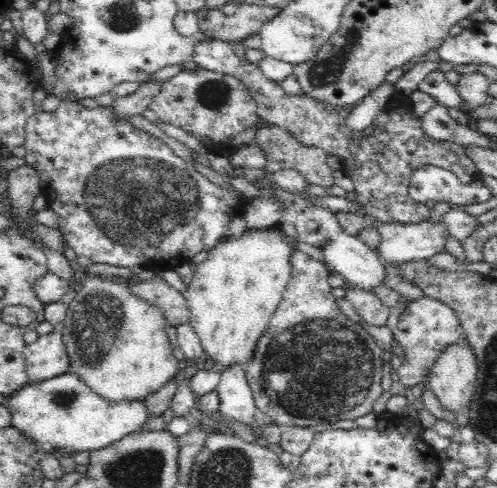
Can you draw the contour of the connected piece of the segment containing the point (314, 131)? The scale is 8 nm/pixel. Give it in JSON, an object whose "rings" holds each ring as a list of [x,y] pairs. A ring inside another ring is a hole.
{"rings":[[[210,39],[209,41],[202,41],[201,43],[202,44],[200,44],[200,42],[197,41],[196,52],[194,52],[194,62],[196,62],[196,64],[200,64],[202,69],[222,73],[225,75],[230,75],[238,79],[238,81],[240,81],[240,83],[242,83],[242,85],[244,85],[244,87],[246,87],[246,89],[250,91],[250,95],[252,95],[252,99],[254,99],[254,103],[256,103],[256,113],[258,113],[259,118],[265,120],[266,122],[275,124],[276,126],[279,126],[284,130],[287,130],[292,136],[294,136],[294,138],[297,138],[302,144],[305,144],[306,146],[320,147],[322,150],[324,150],[328,157],[336,156],[338,157],[338,159],[340,159],[340,161],[342,161],[343,173],[346,176],[348,176],[348,178],[351,178],[353,180],[354,191],[357,194],[359,206],[362,207],[362,211],[364,211],[364,218],[367,224],[410,224],[414,222],[417,223],[420,222],[420,220],[426,220],[430,218],[430,209],[425,204],[420,204],[419,202],[417,202],[417,200],[414,200],[409,193],[409,186],[411,183],[412,173],[415,170],[418,170],[419,168],[431,166],[434,166],[436,168],[445,168],[446,170],[452,172],[452,174],[456,175],[456,177],[458,177],[458,181],[460,181],[460,183],[464,185],[472,184],[474,180],[478,179],[480,176],[480,174],[477,172],[477,168],[475,167],[474,161],[470,160],[470,157],[466,154],[464,146],[456,144],[452,140],[433,140],[433,138],[429,137],[429,134],[427,134],[427,132],[424,132],[424,129],[422,128],[421,116],[416,116],[412,112],[411,106],[409,105],[409,101],[406,99],[406,95],[401,94],[400,92],[395,92],[393,94],[392,98],[390,98],[390,100],[386,102],[385,108],[380,108],[380,110],[376,110],[376,116],[374,116],[372,124],[368,124],[368,126],[366,126],[366,128],[369,127],[371,132],[368,135],[361,136],[361,138],[354,138],[353,135],[356,133],[356,130],[352,130],[351,128],[349,128],[347,120],[349,119],[349,114],[353,111],[353,108],[357,104],[346,104],[346,106],[329,106],[329,104],[325,104],[325,102],[322,102],[321,100],[316,100],[315,96],[310,96],[309,94],[306,94],[303,91],[301,94],[285,93],[284,89],[282,89],[280,85],[280,81],[276,82],[274,80],[268,80],[268,78],[266,78],[266,76],[263,75],[263,72],[260,70],[260,67],[257,64],[251,63],[249,60],[243,60],[239,58],[234,53],[233,46],[229,42],[218,39]]]}

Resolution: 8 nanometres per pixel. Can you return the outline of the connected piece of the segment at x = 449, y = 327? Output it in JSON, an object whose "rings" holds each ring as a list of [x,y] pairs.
{"rings":[[[424,297],[422,300],[409,302],[407,306],[408,310],[404,312],[404,316],[400,316],[399,324],[393,332],[396,342],[406,352],[406,358],[395,372],[395,376],[397,383],[402,387],[412,389],[414,385],[421,383],[423,376],[426,376],[431,370],[432,364],[440,356],[442,348],[446,348],[446,344],[464,341],[465,335],[456,314],[446,307],[446,304]]]}

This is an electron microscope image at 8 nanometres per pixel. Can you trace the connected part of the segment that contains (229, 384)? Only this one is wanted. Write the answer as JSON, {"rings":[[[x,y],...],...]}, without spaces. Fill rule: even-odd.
{"rings":[[[242,364],[224,367],[220,372],[217,390],[220,397],[219,411],[225,420],[254,426],[254,414],[258,415],[259,412]]]}

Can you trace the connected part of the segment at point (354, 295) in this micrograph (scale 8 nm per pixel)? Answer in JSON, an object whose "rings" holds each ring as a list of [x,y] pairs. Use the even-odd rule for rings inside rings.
{"rings":[[[345,288],[344,297],[354,309],[358,316],[375,328],[382,328],[387,325],[390,310],[388,303],[382,302],[374,292],[366,292],[360,289]]]}

